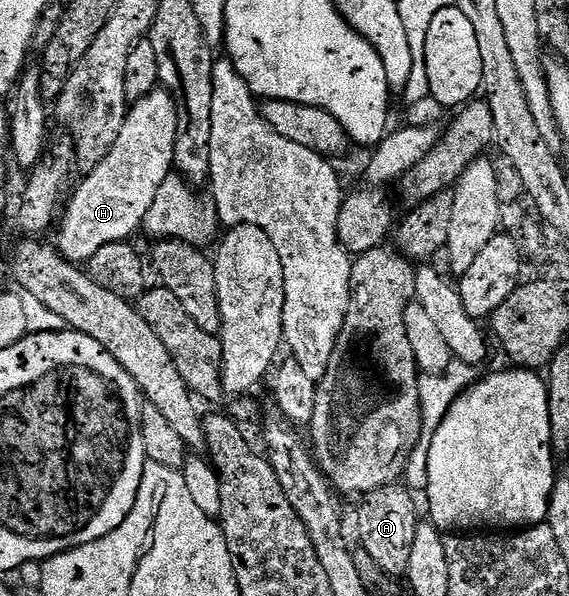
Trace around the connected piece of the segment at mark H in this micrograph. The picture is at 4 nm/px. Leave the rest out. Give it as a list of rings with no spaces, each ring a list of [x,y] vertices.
[[[158,89],[147,93],[147,97],[136,100],[128,108],[123,129],[119,129],[119,137],[115,137],[115,145],[111,145],[111,153],[107,153],[107,157],[99,161],[94,171],[84,176],[85,180],[82,181],[77,196],[75,191],[68,200],[69,209],[66,213],[64,210],[63,215],[66,217],[65,220],[64,217],[60,220],[61,232],[58,233],[57,239],[55,238],[55,246],[63,258],[78,265],[88,264],[89,259],[95,257],[99,249],[103,249],[103,245],[132,240],[132,235],[142,230],[147,209],[151,209],[151,204],[155,202],[155,193],[159,193],[159,185],[163,185],[163,181],[167,181],[167,177],[174,170],[178,125],[177,106],[170,91]]]

